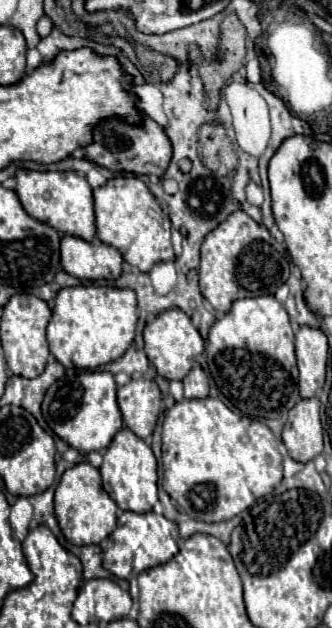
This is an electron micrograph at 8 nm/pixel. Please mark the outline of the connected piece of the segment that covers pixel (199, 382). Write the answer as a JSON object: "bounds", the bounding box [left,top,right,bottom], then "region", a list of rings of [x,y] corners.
{"bounds":[182,363,208,399],"region":[[[194,363],[194,367],[190,369],[190,373],[182,379],[184,383],[184,397],[196,397],[196,399],[202,399],[208,395],[208,377],[204,373],[204,369]]]}

